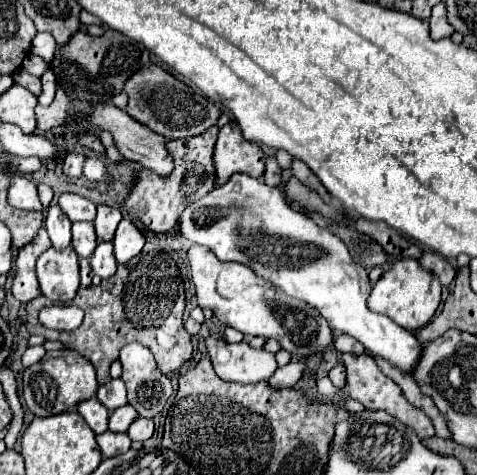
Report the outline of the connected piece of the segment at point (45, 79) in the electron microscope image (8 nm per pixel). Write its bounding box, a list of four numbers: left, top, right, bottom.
[37,66,55,106]

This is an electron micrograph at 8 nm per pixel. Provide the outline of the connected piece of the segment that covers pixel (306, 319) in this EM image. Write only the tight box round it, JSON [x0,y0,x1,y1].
[187,244,333,360]

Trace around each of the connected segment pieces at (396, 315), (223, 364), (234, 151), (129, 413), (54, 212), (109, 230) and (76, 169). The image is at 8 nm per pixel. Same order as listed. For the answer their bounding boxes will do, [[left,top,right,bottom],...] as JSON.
[[367,258,441,332],[207,336,277,382],[213,120,263,184],[109,404,139,432],[43,204,71,250],[95,206,121,240],[63,152,85,178]]

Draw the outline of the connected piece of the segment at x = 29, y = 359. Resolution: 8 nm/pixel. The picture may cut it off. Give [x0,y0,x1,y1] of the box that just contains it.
[21,346,45,368]

